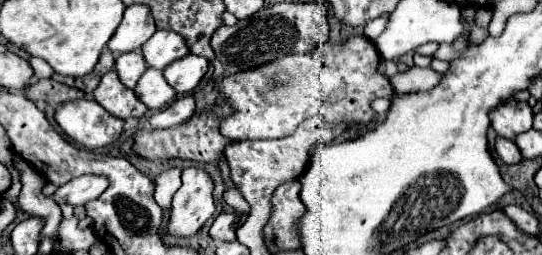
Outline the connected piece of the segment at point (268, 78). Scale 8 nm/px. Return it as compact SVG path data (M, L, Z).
M351 37L341 45L323 43L313 53L307 55L285 55L269 65L235 73L217 81L217 89L225 93L225 101L235 109L235 113L221 123L221 133L231 139L281 139L293 135L297 127L315 115L321 115L327 123L339 125L369 125L375 119L371 103L377 97L393 97L393 87L387 77L377 73L377 63L381 61L375 45L365 37Z

